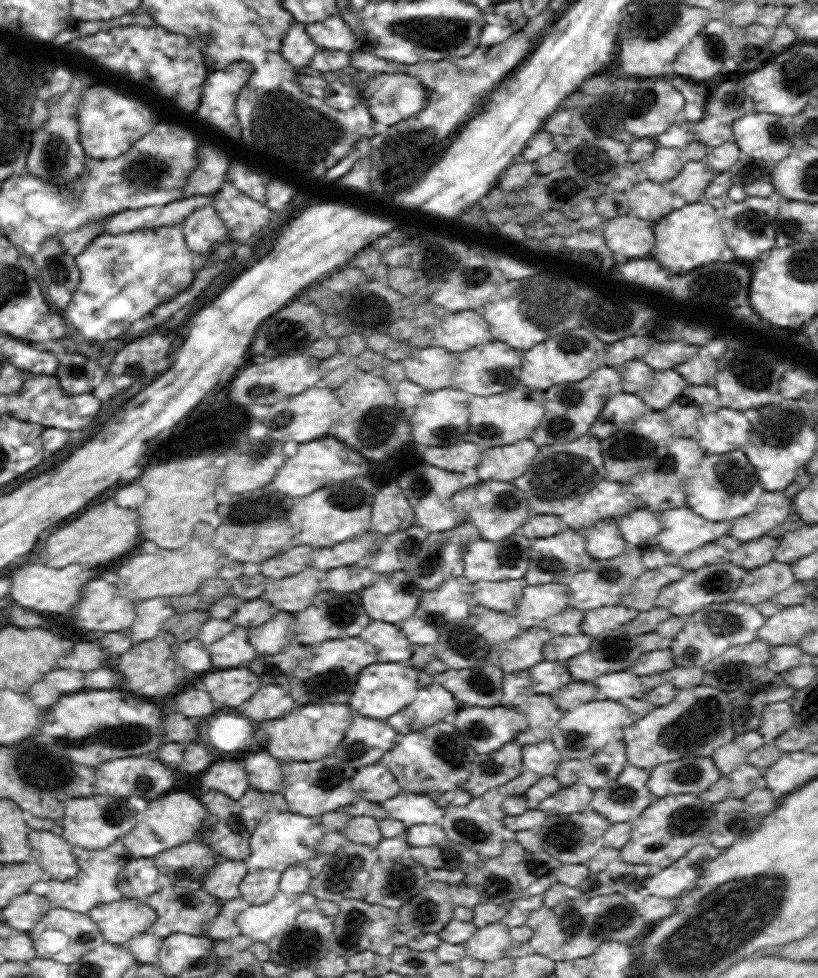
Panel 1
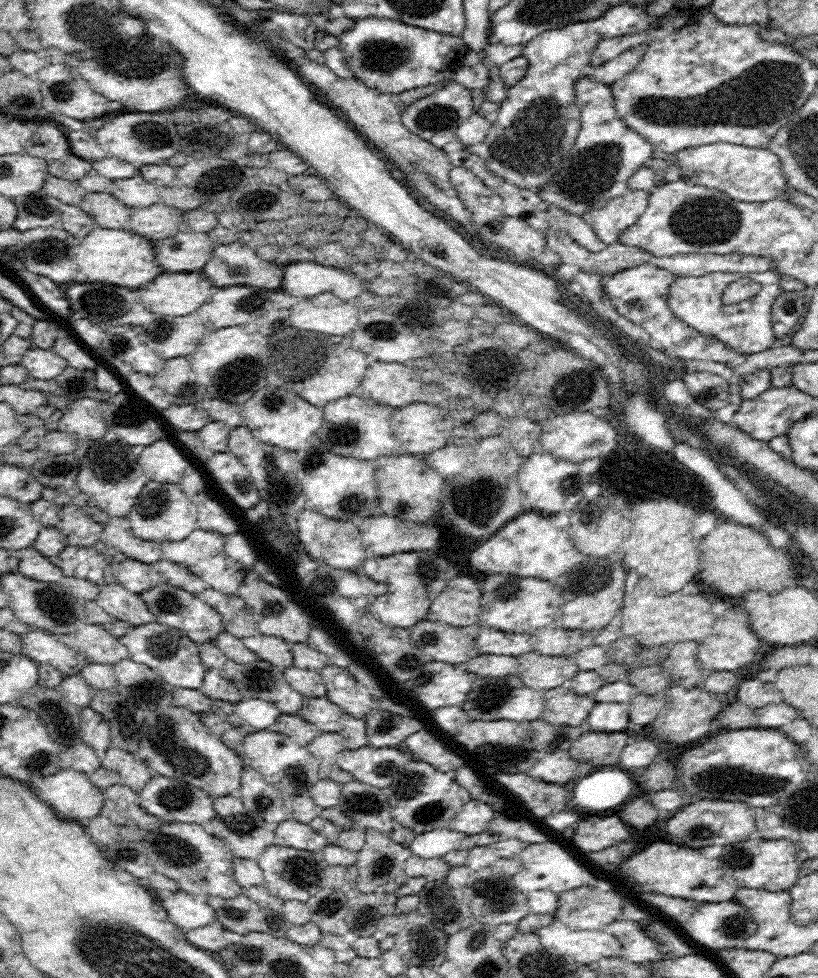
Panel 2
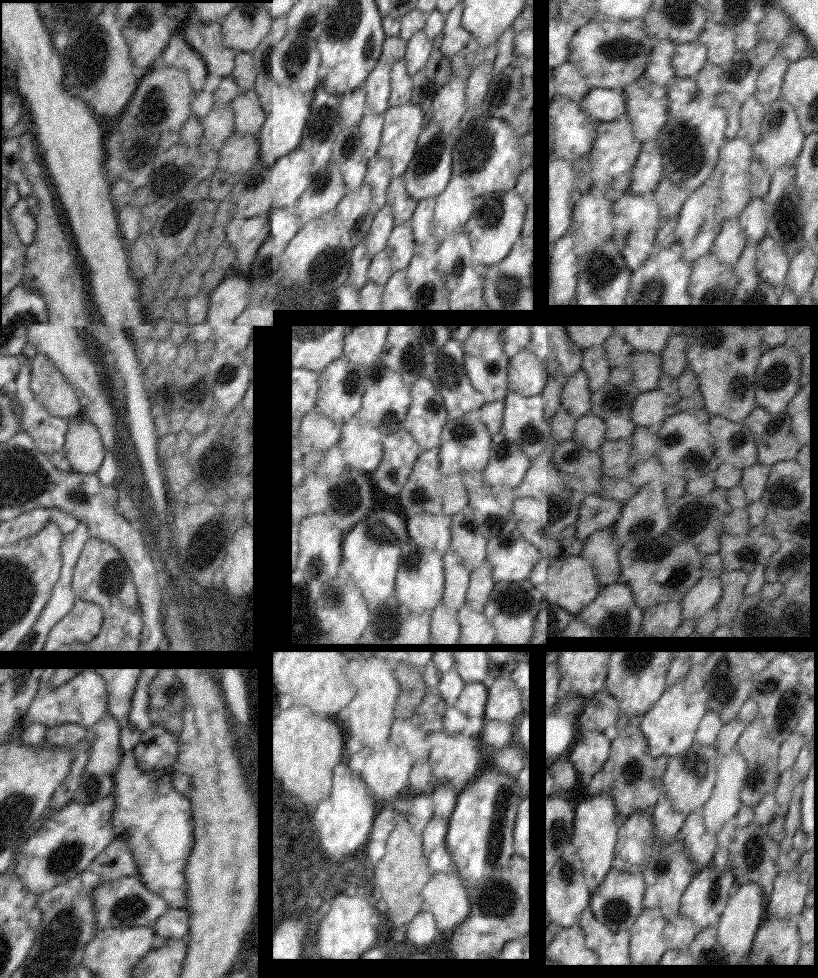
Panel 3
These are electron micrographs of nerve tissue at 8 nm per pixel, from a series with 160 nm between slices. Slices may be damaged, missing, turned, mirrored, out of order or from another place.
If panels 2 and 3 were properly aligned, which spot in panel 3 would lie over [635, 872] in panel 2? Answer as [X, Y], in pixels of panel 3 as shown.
[609, 805]

